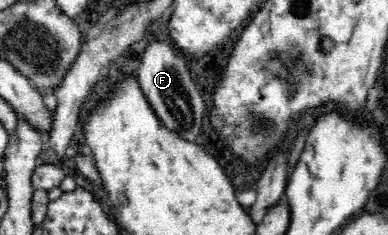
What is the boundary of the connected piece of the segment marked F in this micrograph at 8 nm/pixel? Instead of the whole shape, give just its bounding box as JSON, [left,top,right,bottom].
[137,41,205,141]

